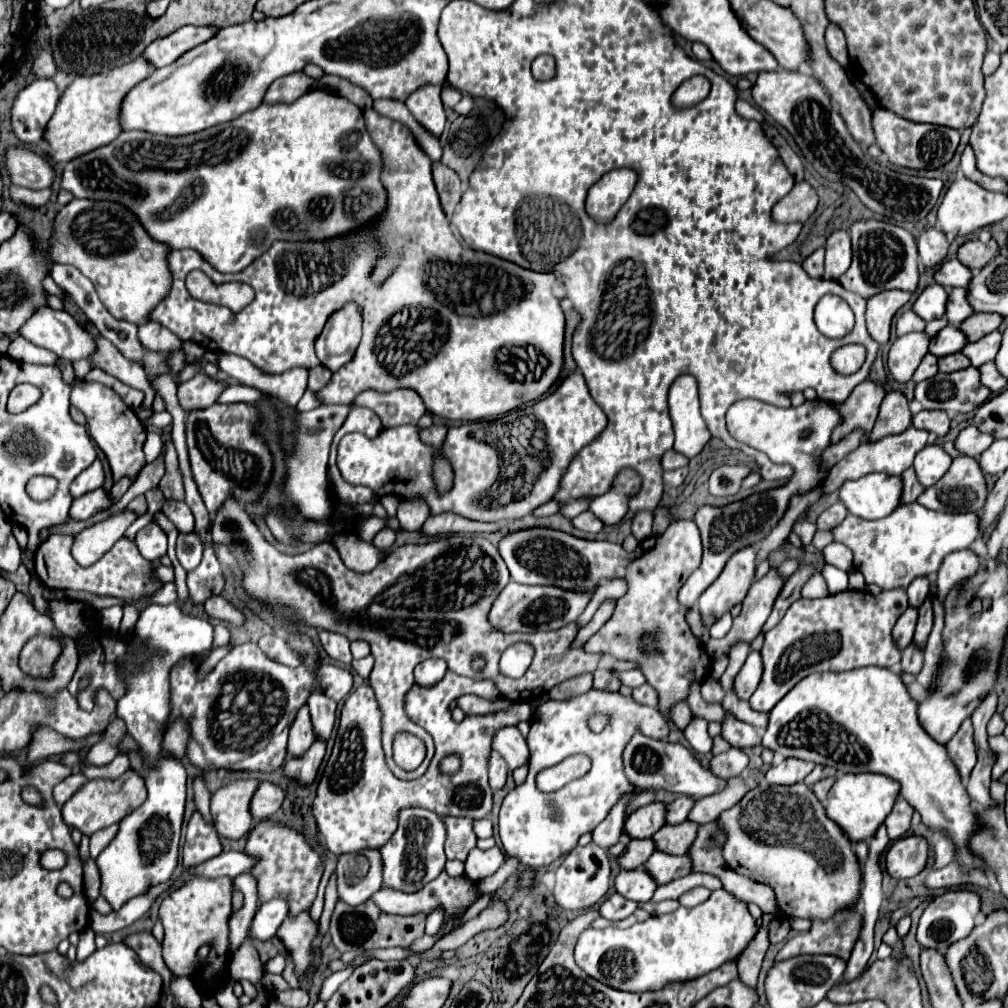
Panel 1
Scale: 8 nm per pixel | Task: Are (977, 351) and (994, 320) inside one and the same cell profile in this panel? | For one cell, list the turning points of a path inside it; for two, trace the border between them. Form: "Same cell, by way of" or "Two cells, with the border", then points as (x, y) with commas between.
Two cells, with the border (967, 343), (977, 342), (978, 340), (980, 340), (980, 338), (986, 336), (986, 334), (990, 334), (990, 332), (993, 332), (994, 330), (998, 329)

